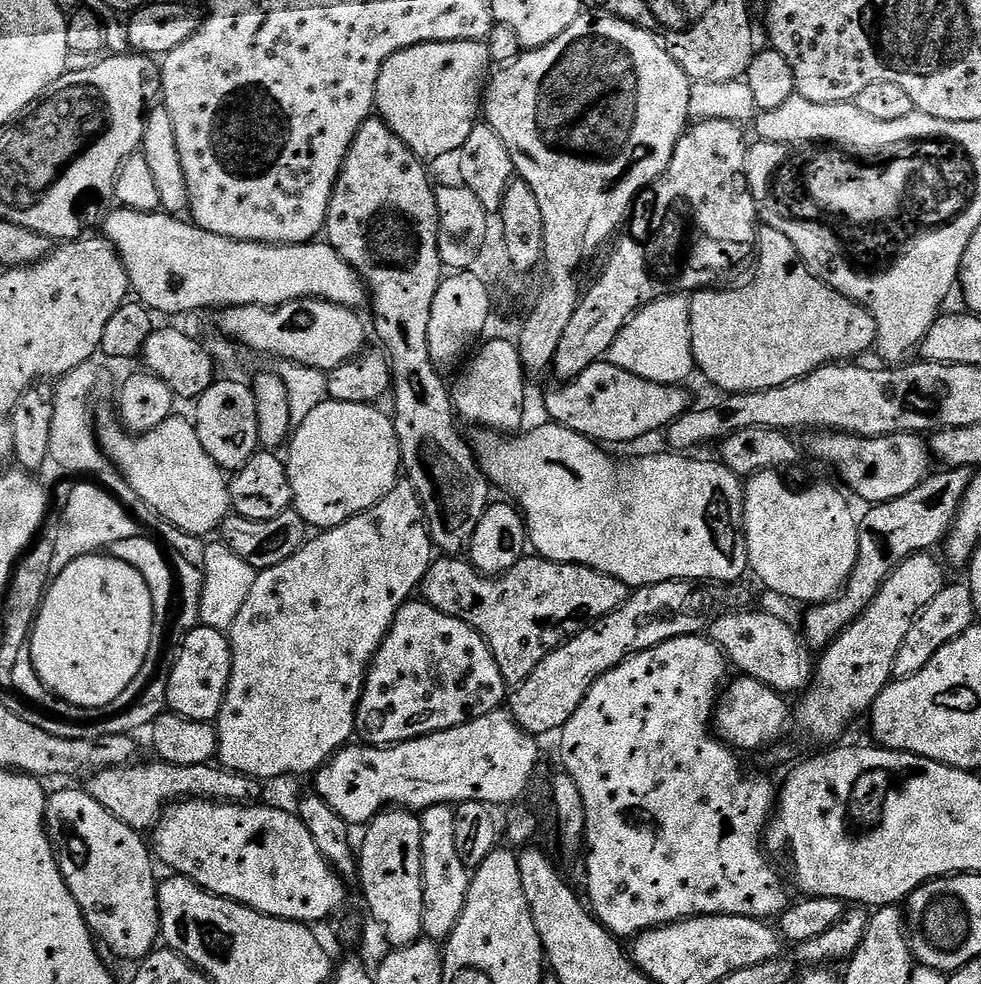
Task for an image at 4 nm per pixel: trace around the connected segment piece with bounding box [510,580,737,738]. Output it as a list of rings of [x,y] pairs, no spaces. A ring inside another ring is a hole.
[[[667,580],[665,584],[649,584],[647,588],[637,588],[629,595],[626,603],[618,610],[614,610],[606,618],[602,618],[597,624],[591,624],[586,630],[582,630],[567,640],[561,648],[555,648],[549,656],[511,693],[510,711],[519,728],[525,732],[540,738],[543,732],[559,733],[565,722],[578,710],[578,706],[586,698],[588,691],[611,668],[616,668],[629,656],[650,650],[667,640],[673,640],[679,636],[698,636],[707,633],[712,623],[719,616],[725,615],[729,610],[735,609],[735,587],[725,586],[719,582],[704,582],[698,580]]]

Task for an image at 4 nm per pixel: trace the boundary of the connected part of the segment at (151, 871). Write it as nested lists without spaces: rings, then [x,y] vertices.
[[[64,788],[61,792],[53,791],[49,795],[46,827],[48,835],[54,841],[62,878],[70,894],[74,894],[74,902],[78,902],[93,937],[105,949],[108,947],[114,955],[121,956],[124,960],[143,961],[144,957],[154,951],[161,939],[160,911],[156,897],[157,865],[154,863],[149,841],[147,844],[145,837],[126,826],[126,822],[118,822],[118,818],[107,812],[89,792],[81,789],[79,792],[76,788]]]

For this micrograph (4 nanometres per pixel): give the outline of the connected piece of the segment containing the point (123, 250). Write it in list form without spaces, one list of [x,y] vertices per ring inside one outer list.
[[[123,206],[108,213],[102,232],[124,263],[131,291],[140,295],[137,296],[139,303],[156,314],[165,312],[168,316],[180,316],[183,312],[200,312],[203,308],[223,310],[255,304],[263,308],[279,308],[295,300],[325,300],[360,310],[369,299],[360,276],[326,242],[272,245],[231,240],[210,234],[176,214],[163,210],[136,212]]]

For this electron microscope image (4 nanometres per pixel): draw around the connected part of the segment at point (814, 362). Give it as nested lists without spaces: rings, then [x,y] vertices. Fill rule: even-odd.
[[[775,226],[768,228],[761,227],[758,232],[758,255],[755,257],[756,277],[749,282],[745,288],[736,288],[733,292],[720,292],[724,290],[705,290],[702,292],[693,292],[690,296],[688,309],[690,310],[690,334],[692,335],[692,356],[696,360],[696,368],[712,384],[717,384],[724,391],[724,394],[739,394],[741,392],[765,392],[774,386],[782,386],[791,380],[801,380],[808,376],[816,368],[822,368],[830,364],[839,364],[841,362],[852,362],[863,352],[868,352],[877,343],[876,323],[867,310],[861,304],[855,304],[850,298],[838,294],[838,290],[830,290],[802,262],[798,250],[794,250],[794,242],[786,238]]]

